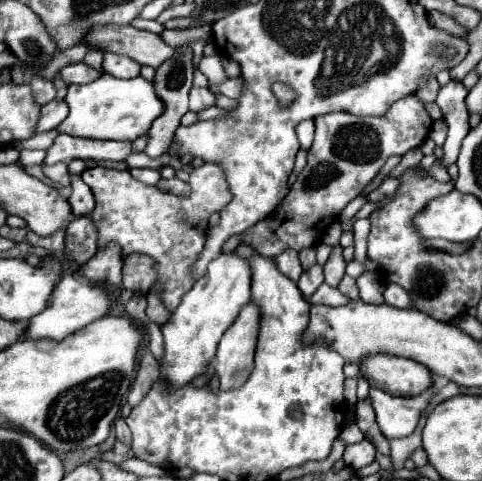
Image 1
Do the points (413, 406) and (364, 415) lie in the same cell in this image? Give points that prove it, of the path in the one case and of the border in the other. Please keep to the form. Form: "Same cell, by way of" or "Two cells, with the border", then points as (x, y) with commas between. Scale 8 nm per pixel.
Two cells, with the border (369, 396), (372, 399), (372, 406), (375, 410), (376, 420), (379, 424), (379, 429), (383, 432), (383, 435), (385, 435), (385, 437), (389, 440)

